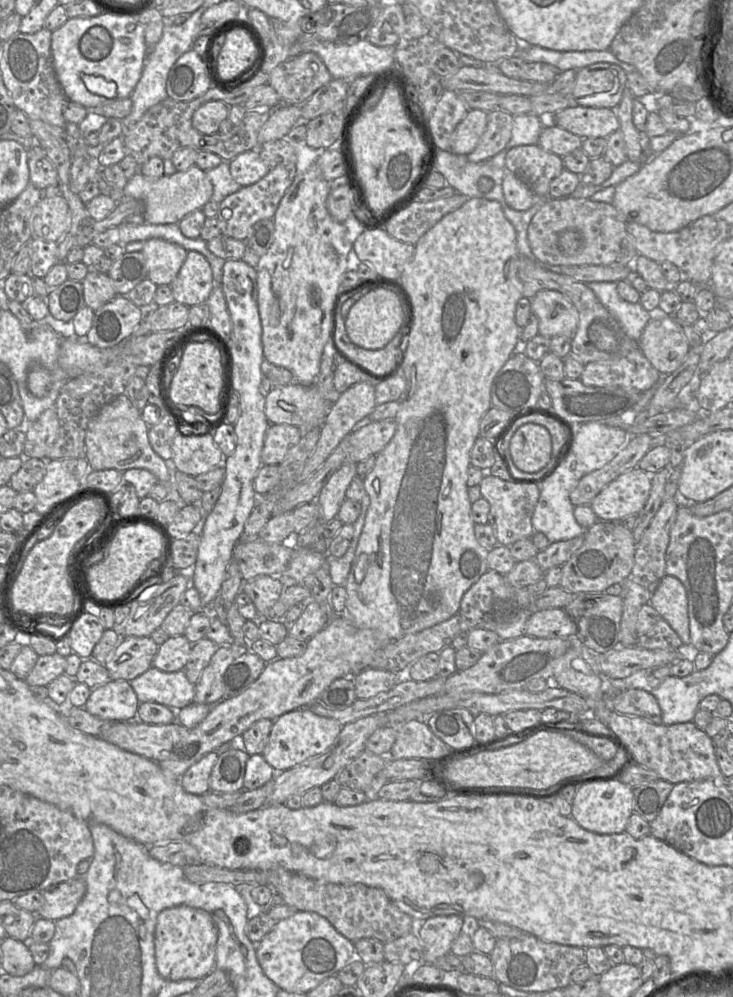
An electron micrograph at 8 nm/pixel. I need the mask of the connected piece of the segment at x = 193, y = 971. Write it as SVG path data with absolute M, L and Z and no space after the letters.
M179 905L162 910L155 928L155 961L158 973L166 980L203 979L216 961L217 927L209 912Z

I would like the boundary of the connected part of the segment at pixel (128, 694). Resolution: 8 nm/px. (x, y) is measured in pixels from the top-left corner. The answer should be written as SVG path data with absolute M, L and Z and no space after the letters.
M110 680L92 689L84 708L103 720L129 722L137 719L139 705L130 682Z

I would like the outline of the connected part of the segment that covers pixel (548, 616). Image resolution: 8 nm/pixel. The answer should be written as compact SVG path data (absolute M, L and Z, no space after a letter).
M561 608L534 611L525 628L525 635L536 638L573 639L576 634L575 621Z

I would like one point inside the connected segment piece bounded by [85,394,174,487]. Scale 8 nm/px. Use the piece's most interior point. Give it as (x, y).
(116, 437)

